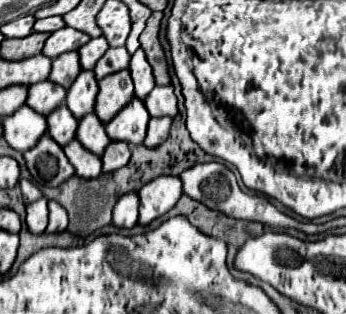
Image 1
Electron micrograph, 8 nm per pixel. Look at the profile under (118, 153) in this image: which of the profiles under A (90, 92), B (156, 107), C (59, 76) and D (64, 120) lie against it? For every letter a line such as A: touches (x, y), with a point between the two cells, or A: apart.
A: apart
B: apart
C: apart
D: apart

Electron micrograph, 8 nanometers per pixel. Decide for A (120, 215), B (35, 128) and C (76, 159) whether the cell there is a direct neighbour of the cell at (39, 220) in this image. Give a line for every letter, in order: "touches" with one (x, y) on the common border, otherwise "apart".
A: apart
B: apart
C: apart

